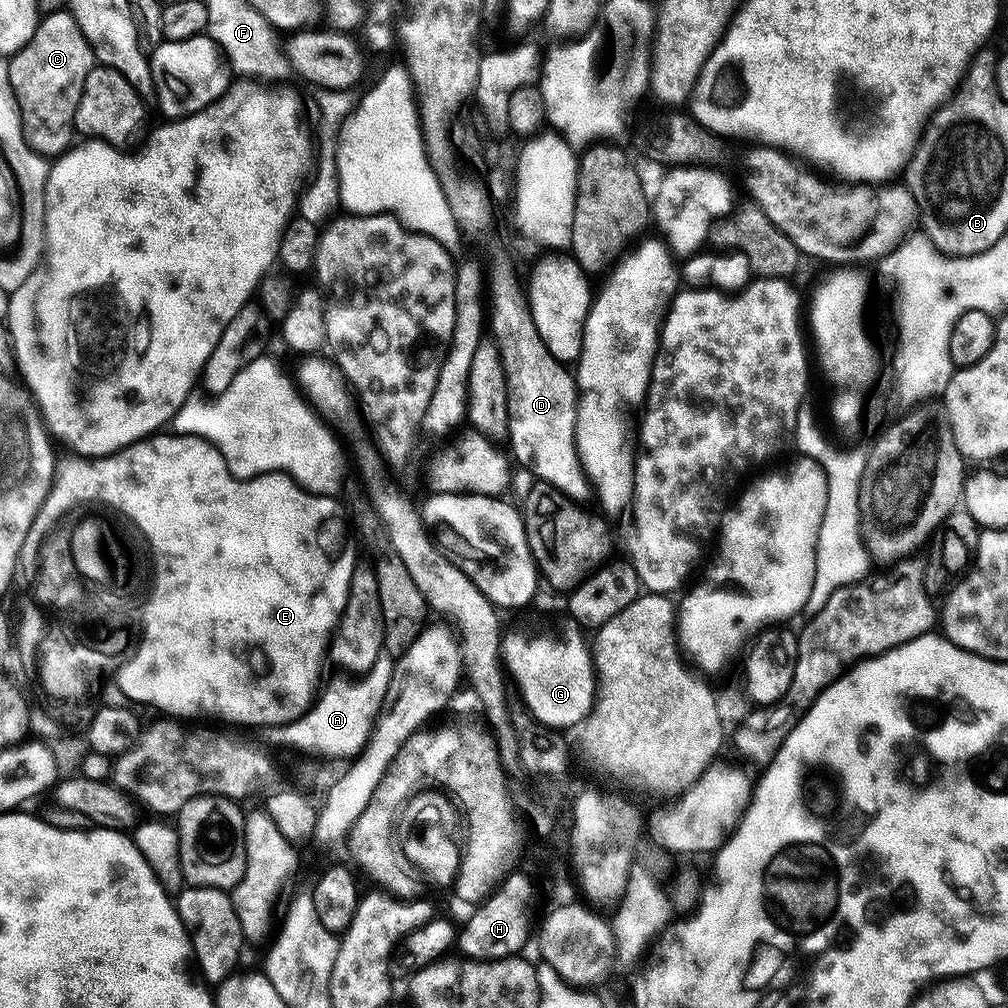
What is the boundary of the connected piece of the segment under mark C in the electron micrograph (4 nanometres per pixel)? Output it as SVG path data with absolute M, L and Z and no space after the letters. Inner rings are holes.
M61 10L49 12L37 23L34 34L22 50L18 50L8 60L8 77L14 90L14 98L18 102L20 121L24 131L24 140L39 156L55 158L73 147L74 129L76 127L76 111L82 98L82 86L92 68L97 67L96 55L87 38L82 34L78 22L74 22L71 12Z

